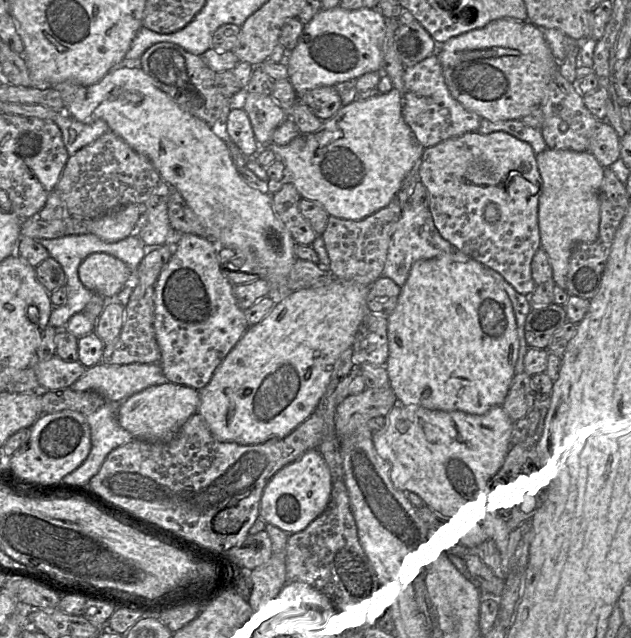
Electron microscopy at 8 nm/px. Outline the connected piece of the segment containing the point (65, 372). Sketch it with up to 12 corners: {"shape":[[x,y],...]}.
{"shape":[[55,355],[35,359],[42,390],[69,388],[86,371]]}

